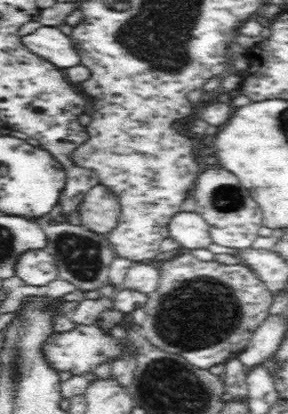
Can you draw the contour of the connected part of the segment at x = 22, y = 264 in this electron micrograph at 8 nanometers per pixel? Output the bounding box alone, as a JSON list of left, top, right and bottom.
[16,249,59,287]

